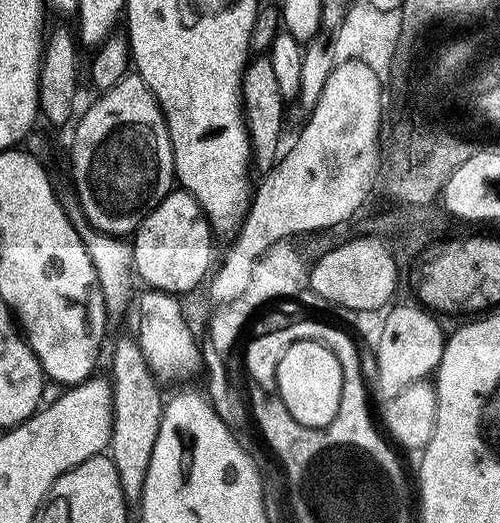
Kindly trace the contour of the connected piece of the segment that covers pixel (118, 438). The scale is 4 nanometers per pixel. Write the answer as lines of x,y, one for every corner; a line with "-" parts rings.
129,332
116,337
111,351
110,384
113,388
113,427
109,455
116,467
122,496
129,501
141,498
150,467
151,453
164,411
164,398
158,380
151,374
142,349
136,338

